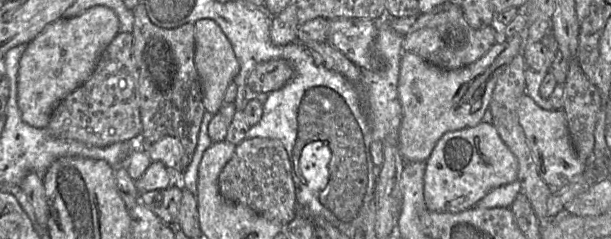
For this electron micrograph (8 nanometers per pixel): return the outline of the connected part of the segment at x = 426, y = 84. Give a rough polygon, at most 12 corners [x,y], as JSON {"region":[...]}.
{"region":[[523,33],[447,70],[402,52],[398,146],[426,162],[474,127]]}

